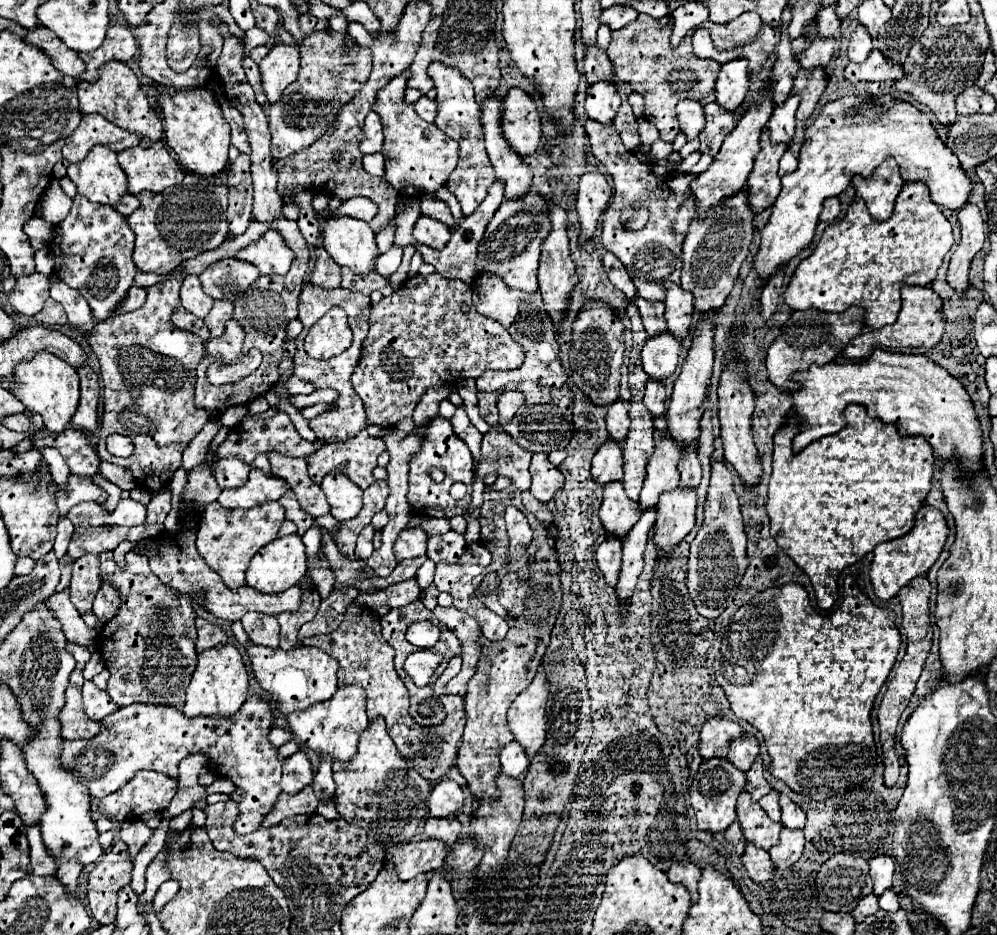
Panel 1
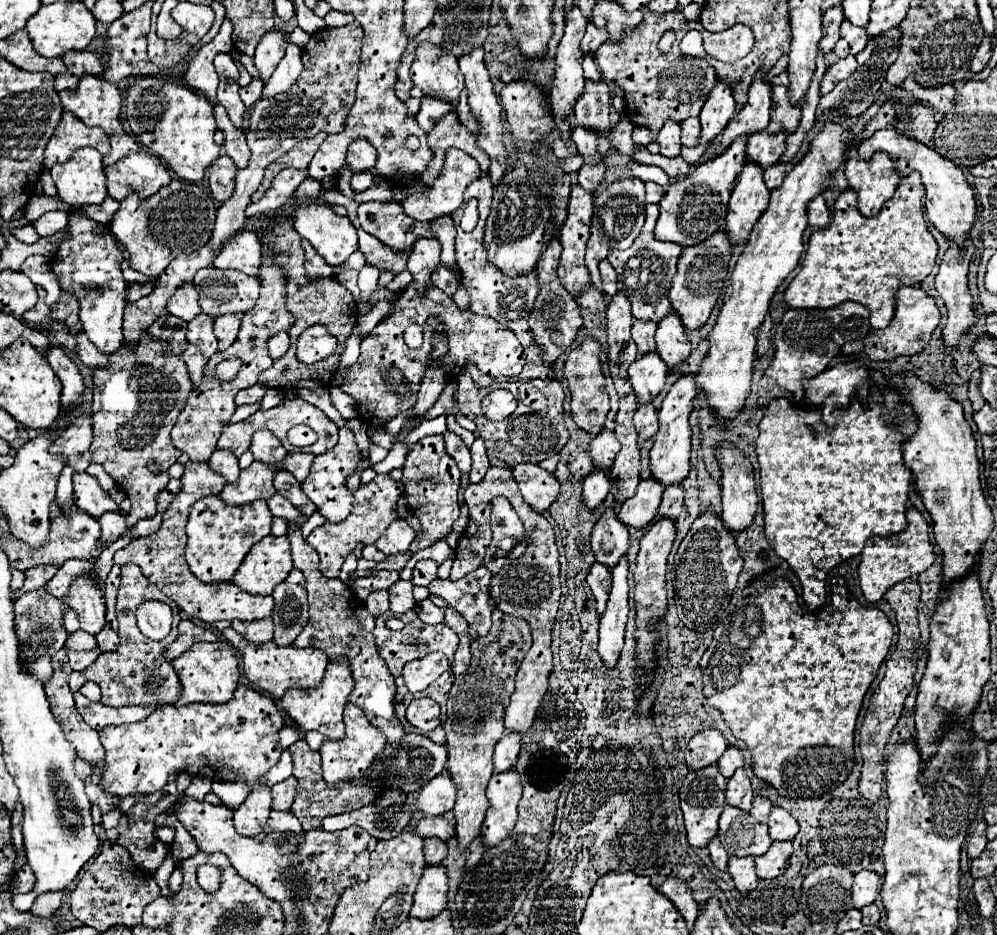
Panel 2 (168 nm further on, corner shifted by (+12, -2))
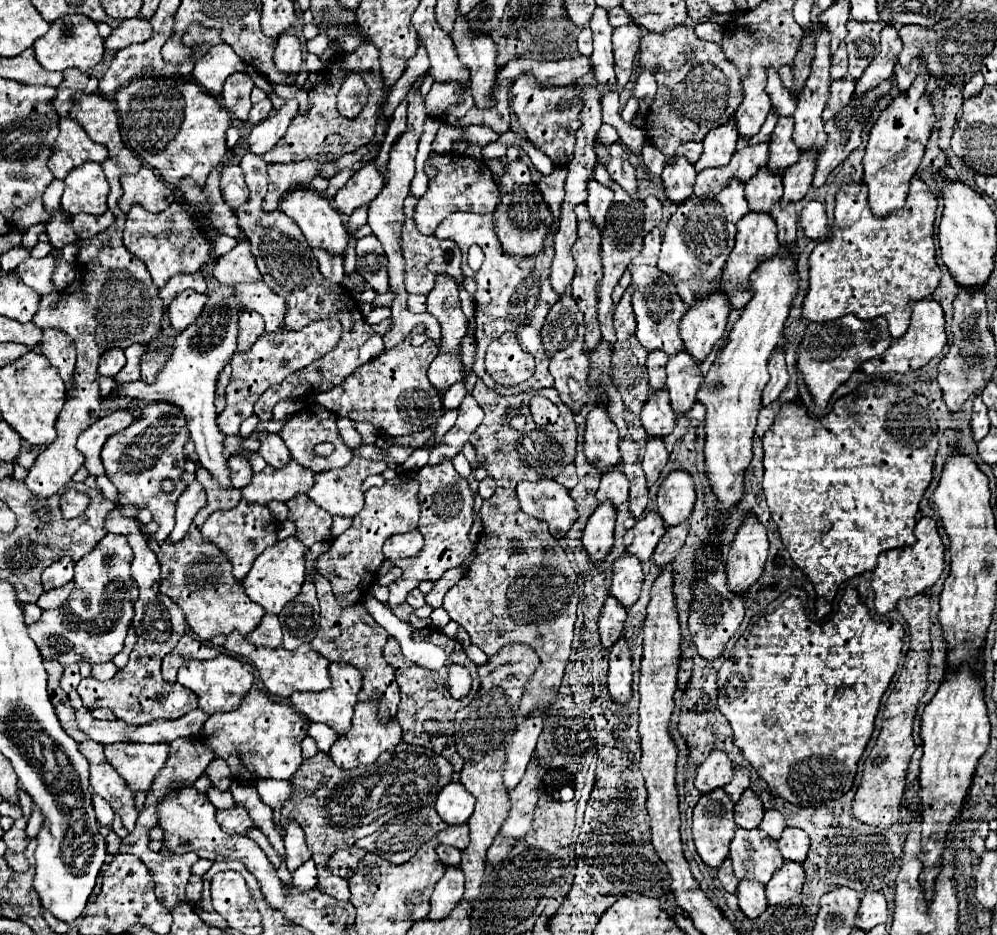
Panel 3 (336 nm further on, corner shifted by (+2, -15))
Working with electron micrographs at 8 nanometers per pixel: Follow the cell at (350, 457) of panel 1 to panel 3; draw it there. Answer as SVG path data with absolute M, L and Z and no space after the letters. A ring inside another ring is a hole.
M290 461L282 469L266 467L260 473L256 473L242 489L242 497L248 503L258 503L258 505L268 505L270 501L282 501L286 503L288 499L308 493L310 487L314 485L314 471L300 467L298 463Z

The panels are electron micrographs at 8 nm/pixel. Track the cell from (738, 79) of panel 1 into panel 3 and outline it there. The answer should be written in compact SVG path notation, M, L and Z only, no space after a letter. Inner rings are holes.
M724 123L722 127L716 127L710 131L704 139L704 153L694 165L696 171L708 169L708 167L724 167L730 163L738 141L738 129L736 123Z

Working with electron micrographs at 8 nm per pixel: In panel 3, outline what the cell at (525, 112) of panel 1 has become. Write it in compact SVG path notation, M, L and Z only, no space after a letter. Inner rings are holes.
M520 75L512 85L512 109L516 111L518 123L524 129L528 141L540 149L544 155L548 155L554 163L560 163L560 167L566 167L574 153L574 131L580 127L580 107L582 101L576 97L576 91L572 85L568 87L548 87L542 89L536 85L532 75Z

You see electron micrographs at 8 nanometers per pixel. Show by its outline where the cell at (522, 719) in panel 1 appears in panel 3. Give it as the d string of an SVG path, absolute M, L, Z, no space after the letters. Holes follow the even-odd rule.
M498 487L490 499L484 499L482 503L482 533L476 543L478 555L474 557L474 563L468 565L466 575L446 593L444 597L444 609L448 611L450 619L460 623L474 645L478 645L486 655L496 655L502 643L528 643L540 657L540 667L532 675L532 679L524 687L520 713L528 717L536 709L550 707L558 697L558 687L562 681L562 673L566 667L566 661L570 659L570 643L572 643L572 629L576 621L576 605L578 605L578 583L576 573L570 567L570 561L560 547L560 543L550 535L548 525L540 519L534 519L532 515L526 515L518 507L518 495L514 489L502 489ZM522 539L524 553L518 557L512 557L510 543Z

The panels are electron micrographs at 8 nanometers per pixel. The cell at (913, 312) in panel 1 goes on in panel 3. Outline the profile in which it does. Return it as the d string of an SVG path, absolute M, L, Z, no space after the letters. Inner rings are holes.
M932 299L914 301L912 303L912 321L910 321L908 331L898 341L894 341L880 357L874 357L874 359L868 359L866 363L862 363L860 369L866 375L916 371L916 369L922 369L924 365L928 365L930 359L938 357L944 351L946 343L948 343L948 337L946 337L946 329L944 329L944 311L942 311L942 307Z

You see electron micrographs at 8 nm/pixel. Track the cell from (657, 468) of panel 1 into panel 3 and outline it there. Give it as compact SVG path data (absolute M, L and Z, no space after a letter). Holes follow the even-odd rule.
M646 511L644 519L636 521L636 525L626 531L624 545L630 555L636 555L642 563L648 561L654 553L656 543L666 533L666 525L662 523L662 517L656 511Z

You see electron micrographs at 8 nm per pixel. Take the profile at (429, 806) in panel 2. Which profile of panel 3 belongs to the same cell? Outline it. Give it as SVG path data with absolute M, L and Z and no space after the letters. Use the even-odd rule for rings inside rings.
M462 783L446 785L436 797L436 813L448 825L466 823L472 811L474 811L474 797L462 787Z

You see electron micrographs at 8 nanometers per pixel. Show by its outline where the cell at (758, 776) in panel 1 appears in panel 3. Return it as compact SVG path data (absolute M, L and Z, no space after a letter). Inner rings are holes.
M746 789L734 809L736 825L744 829L754 829L760 825L762 817L764 817L764 807L762 807L760 797L752 789Z

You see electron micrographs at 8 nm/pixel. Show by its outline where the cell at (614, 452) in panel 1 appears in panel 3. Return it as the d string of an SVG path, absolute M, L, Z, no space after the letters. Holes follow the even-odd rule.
M600 503L586 523L586 529L582 533L582 543L596 565L600 565L600 561L614 543L612 541L614 525L616 525L616 511L614 507L610 507L610 503Z

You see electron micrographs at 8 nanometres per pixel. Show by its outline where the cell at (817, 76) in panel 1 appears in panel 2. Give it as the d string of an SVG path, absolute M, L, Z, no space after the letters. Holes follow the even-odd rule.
M784 86L772 88L772 118L768 124L770 134L792 134L800 124L800 108L802 104L788 102L788 90Z

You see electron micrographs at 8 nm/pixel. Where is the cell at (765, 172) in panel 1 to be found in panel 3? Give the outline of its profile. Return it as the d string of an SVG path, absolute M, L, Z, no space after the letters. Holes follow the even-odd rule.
M750 211L748 215L742 217L742 221L738 223L738 233L736 233L736 245L726 261L726 267L722 271L722 287L724 291L728 293L730 297L730 307L734 309L742 309L748 301L750 301L750 281L748 281L748 275L764 261L764 259L770 259L776 251L778 251L778 239L776 239L776 223L772 219L770 213L764 213L764 211Z

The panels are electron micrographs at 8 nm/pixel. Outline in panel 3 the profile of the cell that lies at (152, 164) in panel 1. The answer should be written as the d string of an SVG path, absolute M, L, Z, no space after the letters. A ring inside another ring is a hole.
M142 167L134 175L122 175L120 183L124 195L120 197L118 205L124 213L128 213L130 205L134 203L142 205L146 211L160 213L176 199L174 191L150 167Z

